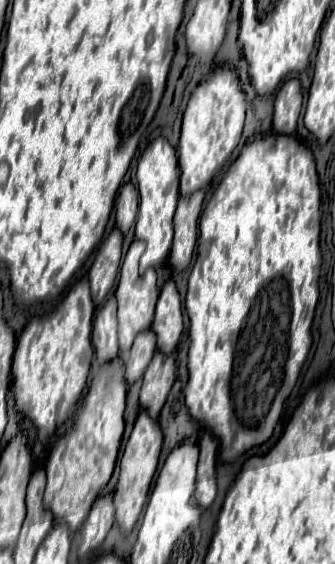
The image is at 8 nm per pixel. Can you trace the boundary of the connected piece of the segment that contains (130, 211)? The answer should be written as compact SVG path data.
M124 184L120 188L118 200L116 200L116 226L126 234L132 224L136 222L136 210L138 210L140 194L132 184Z

